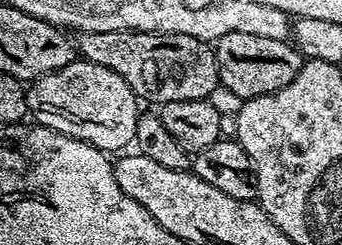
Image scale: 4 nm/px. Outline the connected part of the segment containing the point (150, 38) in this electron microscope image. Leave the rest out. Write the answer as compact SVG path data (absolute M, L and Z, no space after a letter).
M106 32L80 33L79 52L84 59L95 62L99 66L107 66L107 70L115 70L127 86L142 101L150 100L154 106L167 102L187 102L188 100L207 100L211 90L218 86L217 54L214 45L208 40L191 38L191 34L167 34L166 32Z

